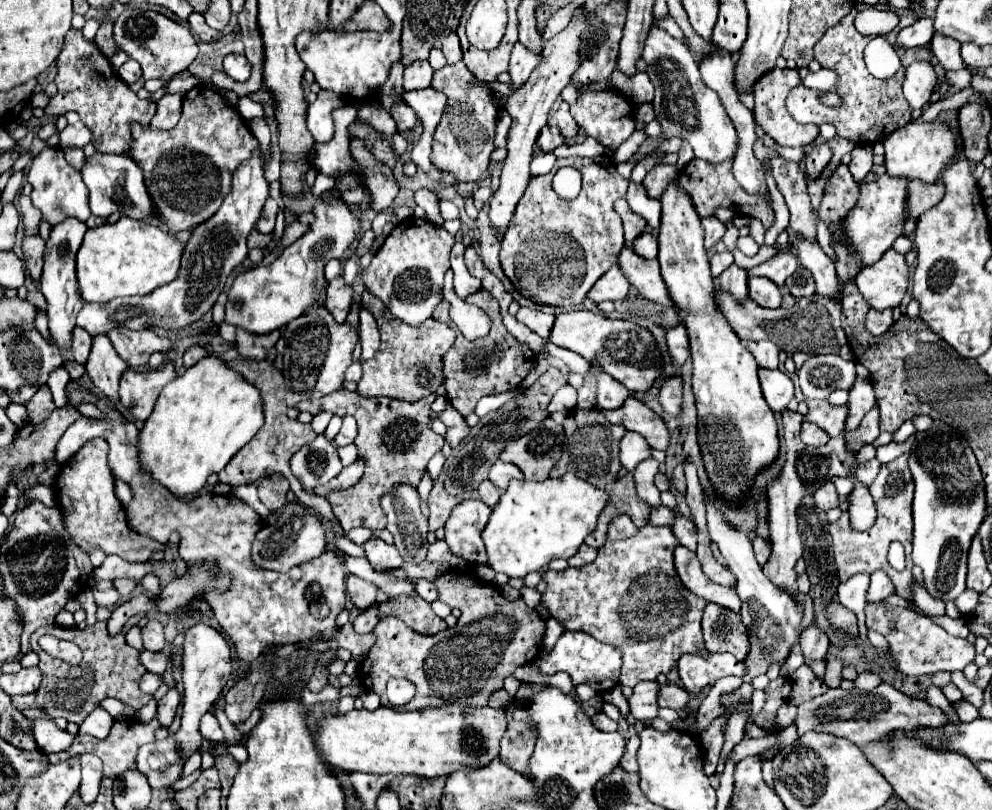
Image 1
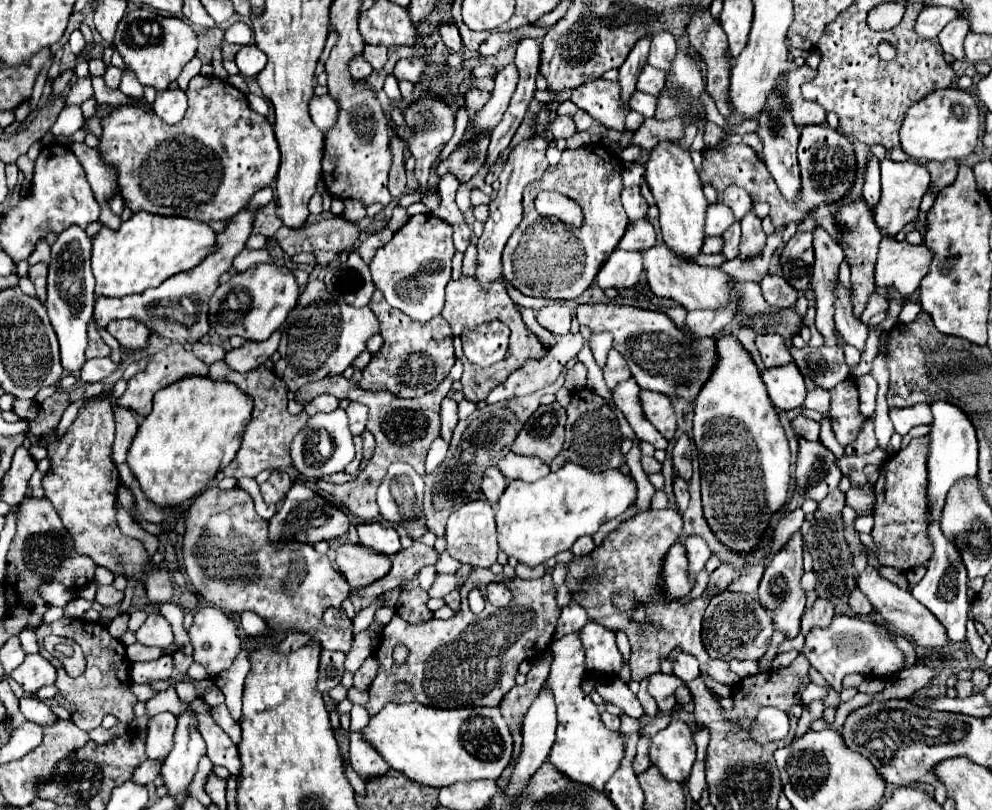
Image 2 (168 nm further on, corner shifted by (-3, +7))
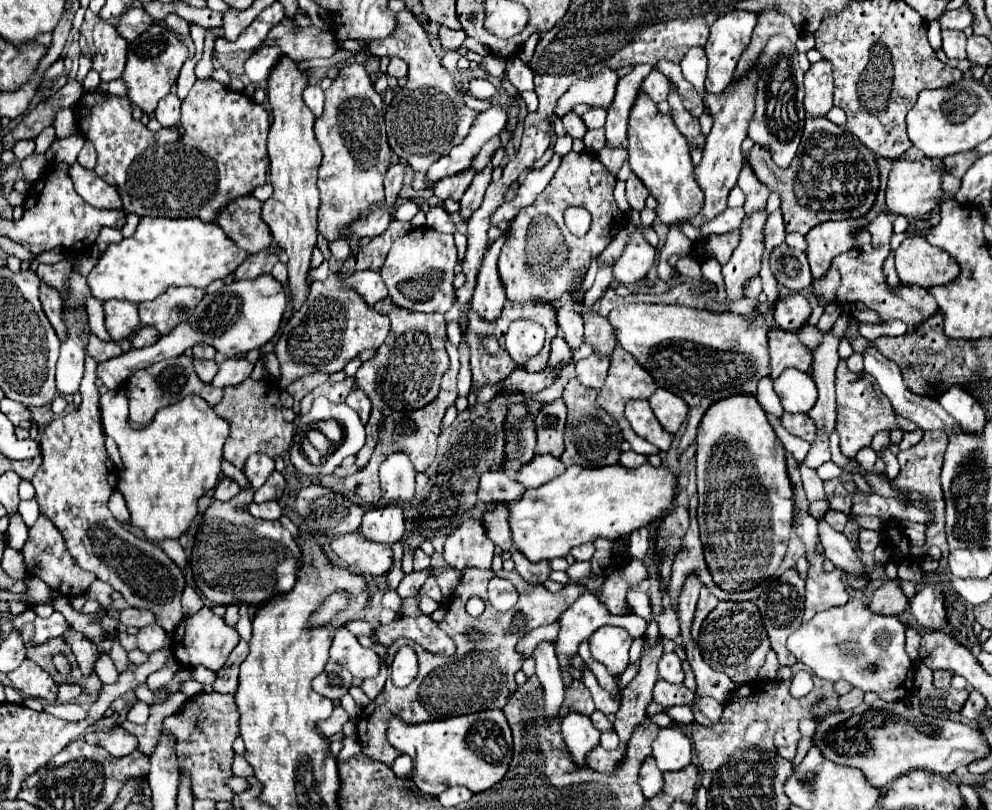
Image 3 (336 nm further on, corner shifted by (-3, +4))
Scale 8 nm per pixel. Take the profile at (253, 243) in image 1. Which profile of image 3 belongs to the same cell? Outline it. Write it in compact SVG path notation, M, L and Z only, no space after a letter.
M142 217L137 231L123 239L121 243L111 245L87 275L87 285L91 295L107 301L153 301L167 287L197 287L205 289L209 283L217 279L225 279L233 273L243 261L247 253L239 249L229 237L225 237L223 229L217 223L203 223L197 217L166 218Z

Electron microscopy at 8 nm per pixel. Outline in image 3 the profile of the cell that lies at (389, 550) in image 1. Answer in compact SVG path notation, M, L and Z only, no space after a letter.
M399 505L371 507L361 523L361 533L377 543L395 543L403 537L405 519Z

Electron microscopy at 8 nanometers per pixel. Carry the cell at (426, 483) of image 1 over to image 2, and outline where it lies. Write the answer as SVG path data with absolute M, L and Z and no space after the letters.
M441 436L431 444L429 454L427 454L427 460L425 460L425 474L431 474L431 472L433 472L433 468L437 468L437 466L445 460L447 448L449 448L449 444L447 444L447 442L443 442L443 438L441 438Z

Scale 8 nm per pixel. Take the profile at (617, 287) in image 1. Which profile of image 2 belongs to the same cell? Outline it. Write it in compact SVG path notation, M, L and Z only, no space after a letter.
M615 250L599 270L595 284L599 288L631 288L639 282L643 272L641 252Z

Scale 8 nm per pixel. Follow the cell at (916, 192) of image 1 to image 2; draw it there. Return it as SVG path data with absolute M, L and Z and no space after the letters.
M955 160L927 162L925 168L931 174L931 188L929 188L929 192L941 192L945 186L955 182L955 176L957 176L957 162Z

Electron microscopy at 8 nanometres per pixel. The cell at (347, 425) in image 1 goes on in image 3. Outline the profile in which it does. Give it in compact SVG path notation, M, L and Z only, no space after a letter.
M361 389L351 391L349 397L347 397L347 405L359 413L361 423L367 423L367 419L369 419L369 411L371 411L371 401L367 399L365 391L361 391Z

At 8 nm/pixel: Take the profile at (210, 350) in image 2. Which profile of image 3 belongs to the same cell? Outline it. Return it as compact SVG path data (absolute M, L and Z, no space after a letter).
M193 359L195 365L195 373L199 375L199 379L203 383L211 383L213 377L217 375L217 365L215 361L205 361L205 359Z

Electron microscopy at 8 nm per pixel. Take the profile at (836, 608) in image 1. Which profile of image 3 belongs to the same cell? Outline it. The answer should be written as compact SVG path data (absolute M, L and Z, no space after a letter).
M889 579L881 589L877 589L871 597L869 607L881 615L901 615L909 607L909 599L901 589L899 579Z

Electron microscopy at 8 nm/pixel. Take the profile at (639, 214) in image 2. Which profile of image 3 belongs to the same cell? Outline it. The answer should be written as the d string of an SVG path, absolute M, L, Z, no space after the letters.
M631 175L627 179L627 201L629 201L631 209L641 211L645 207L647 195L649 195L649 191L647 191L647 187L643 187L643 181L637 179L637 175Z

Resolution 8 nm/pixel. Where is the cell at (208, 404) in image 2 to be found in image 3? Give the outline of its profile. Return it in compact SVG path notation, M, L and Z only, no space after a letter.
M121 389L107 391L101 395L99 401L101 409L101 423L103 431L111 435L119 447L123 467L119 471L119 483L117 491L125 497L131 525L139 527L145 537L153 543L161 543L165 539L179 539L187 533L191 521L197 517L197 501L215 489L219 473L221 473L221 457L223 457L223 443L229 435L229 423L221 419L213 407L209 407L203 399L197 395L189 395L183 401L169 405L165 409L159 409L155 419L141 429L133 429L128 423L128 399L123 397Z

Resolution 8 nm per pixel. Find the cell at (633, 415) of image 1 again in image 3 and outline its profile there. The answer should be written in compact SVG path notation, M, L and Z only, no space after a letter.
M659 387L651 399L649 405L655 413L655 417L659 419L659 423L669 431L669 433L677 433L677 429L681 427L681 423L687 419L687 403L679 397L675 397L671 391Z

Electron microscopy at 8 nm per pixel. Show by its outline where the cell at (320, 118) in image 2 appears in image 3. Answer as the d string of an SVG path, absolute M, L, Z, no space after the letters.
M309 85L303 91L303 101L313 111L315 117L319 117L323 113L323 91L321 91L319 85Z

